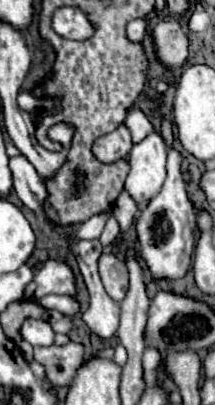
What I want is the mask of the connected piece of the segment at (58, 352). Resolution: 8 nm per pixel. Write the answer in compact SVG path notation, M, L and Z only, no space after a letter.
M68 343L64 347L34 347L34 359L46 367L46 379L52 387L68 385L86 355L84 345Z

